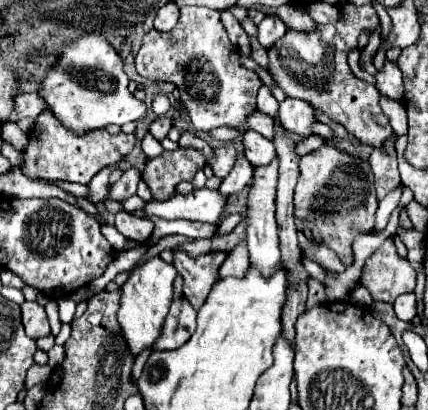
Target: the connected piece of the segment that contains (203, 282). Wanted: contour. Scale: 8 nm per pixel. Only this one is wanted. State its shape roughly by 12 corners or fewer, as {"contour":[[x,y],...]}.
{"contour":[[174,251],[184,297],[200,309],[226,253]]}

